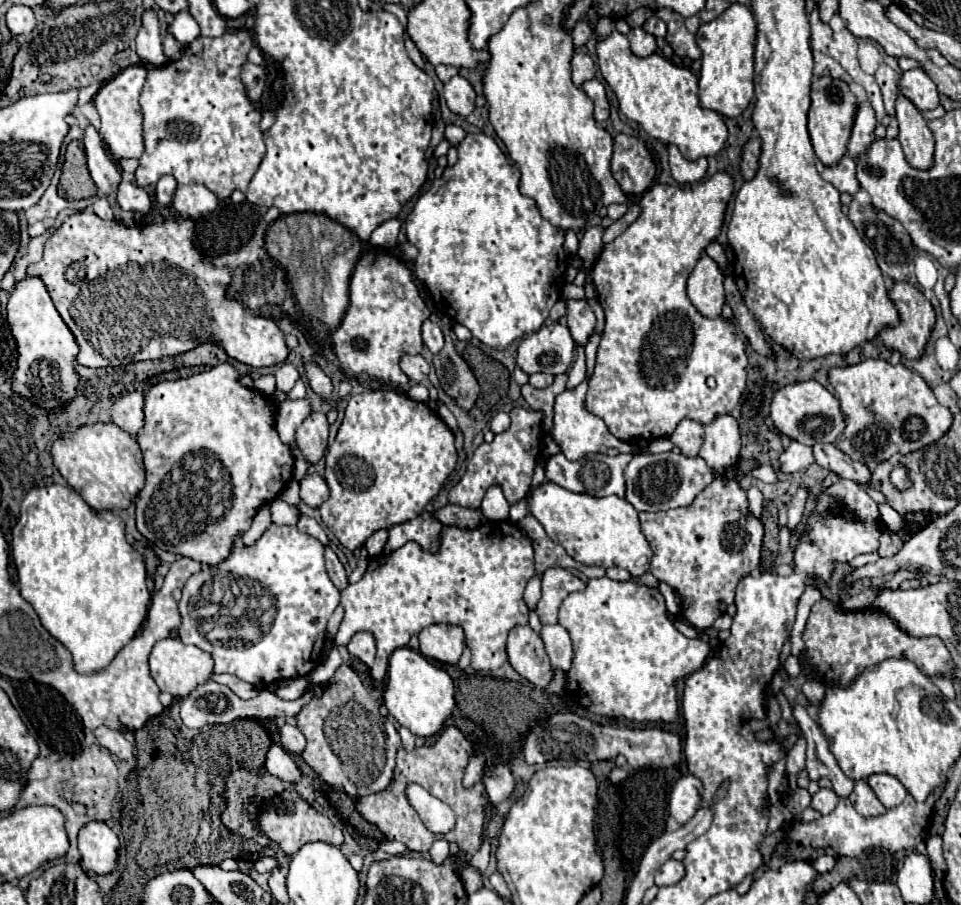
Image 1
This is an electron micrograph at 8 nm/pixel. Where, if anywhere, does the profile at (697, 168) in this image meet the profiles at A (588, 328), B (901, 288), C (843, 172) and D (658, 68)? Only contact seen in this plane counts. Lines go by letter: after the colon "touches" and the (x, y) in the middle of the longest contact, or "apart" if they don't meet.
A: apart
B: apart
C: apart
D: touches (685, 157)

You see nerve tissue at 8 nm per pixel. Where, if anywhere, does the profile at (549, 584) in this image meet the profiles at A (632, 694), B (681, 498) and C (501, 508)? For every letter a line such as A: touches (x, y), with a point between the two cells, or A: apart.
A: touches (565, 597)
B: apart
C: apart

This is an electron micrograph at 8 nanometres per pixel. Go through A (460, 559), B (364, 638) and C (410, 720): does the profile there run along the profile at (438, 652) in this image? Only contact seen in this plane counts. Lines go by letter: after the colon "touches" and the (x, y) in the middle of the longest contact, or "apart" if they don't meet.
A: touches (447, 623)
B: apart
C: touches (428, 658)

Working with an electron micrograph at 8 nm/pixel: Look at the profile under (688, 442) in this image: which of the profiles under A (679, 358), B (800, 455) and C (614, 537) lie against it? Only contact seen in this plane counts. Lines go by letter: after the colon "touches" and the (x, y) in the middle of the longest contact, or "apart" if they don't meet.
A: touches (683, 419)
B: apart
C: apart

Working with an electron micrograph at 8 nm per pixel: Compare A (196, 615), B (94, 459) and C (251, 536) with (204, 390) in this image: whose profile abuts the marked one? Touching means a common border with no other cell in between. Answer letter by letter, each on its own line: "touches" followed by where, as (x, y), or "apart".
A: touches (221, 561)
B: touches (144, 467)
C: touches (251, 521)

